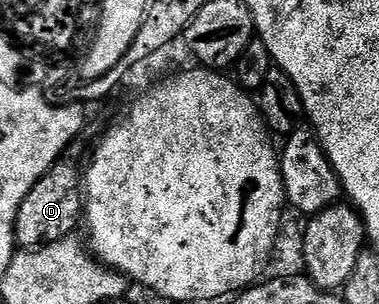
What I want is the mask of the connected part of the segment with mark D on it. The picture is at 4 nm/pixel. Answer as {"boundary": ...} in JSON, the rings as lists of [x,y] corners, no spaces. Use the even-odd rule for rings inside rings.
{"boundary":[[[61,158],[26,194],[16,219],[16,243],[21,249],[35,250],[71,237],[76,223],[81,223],[84,210],[82,168],[69,158]]]}

